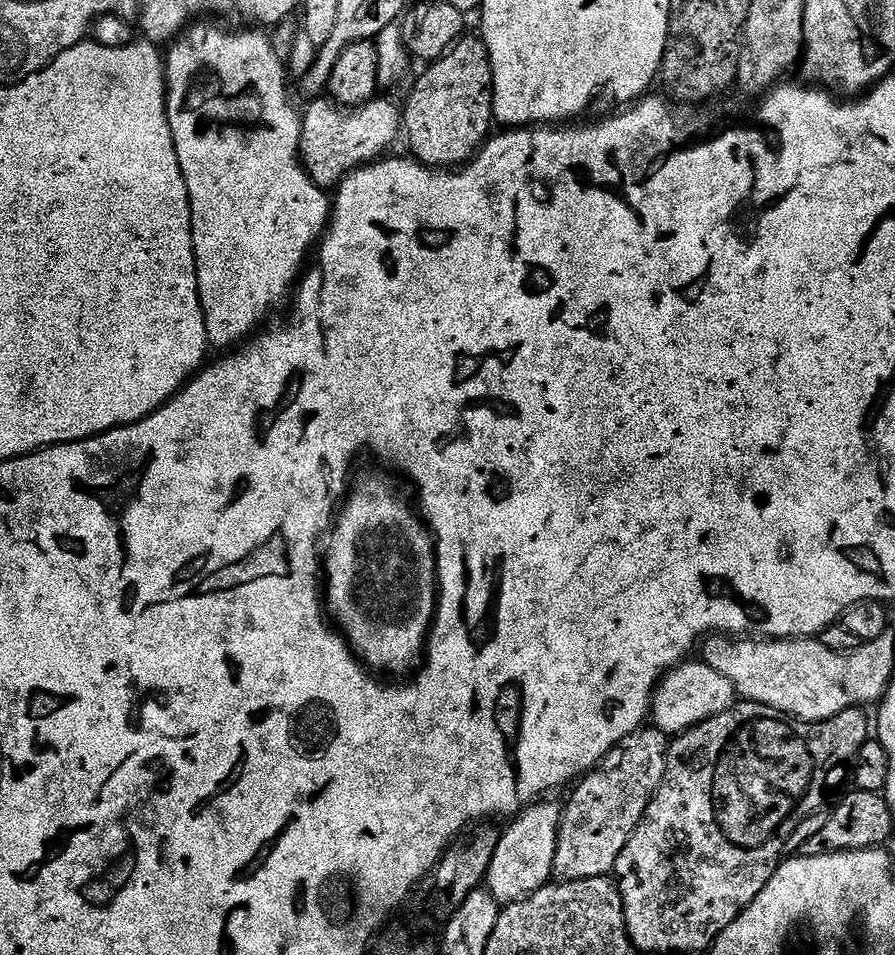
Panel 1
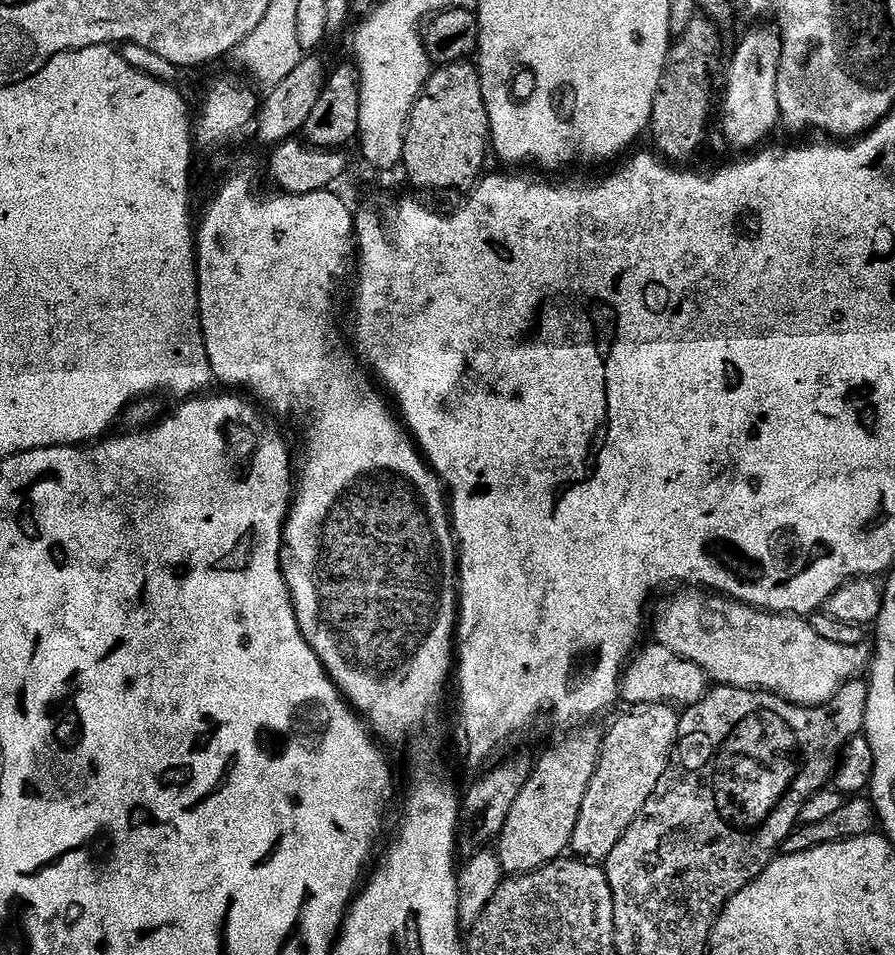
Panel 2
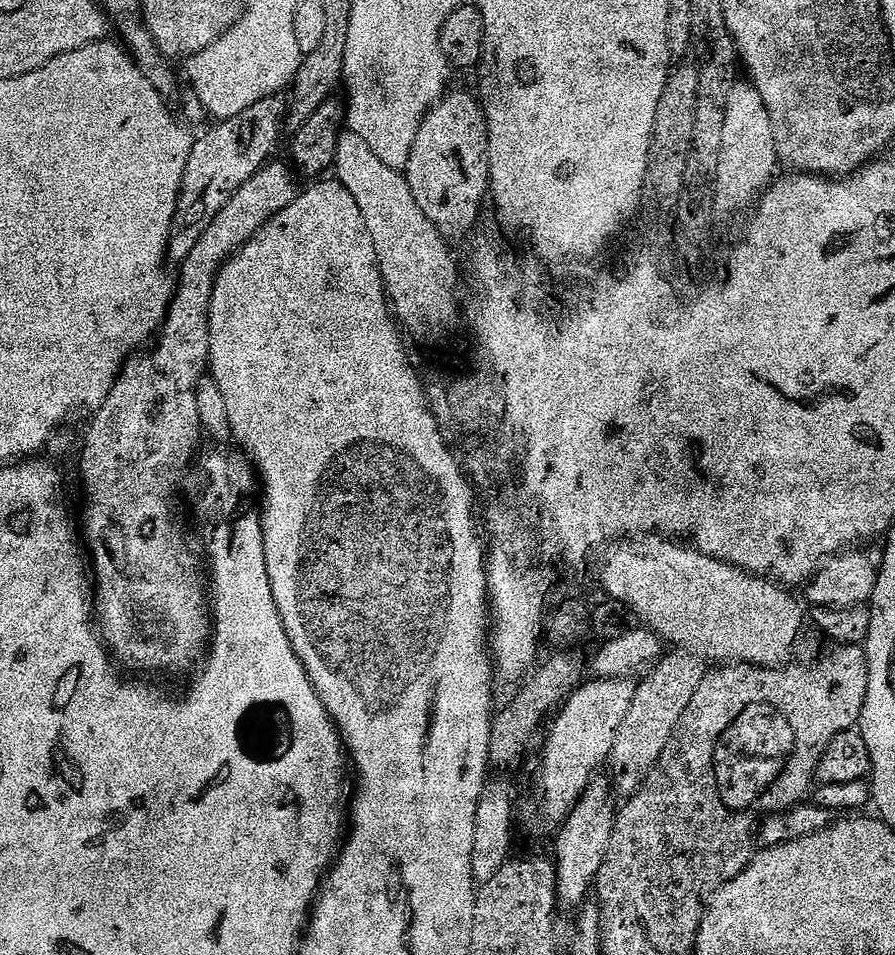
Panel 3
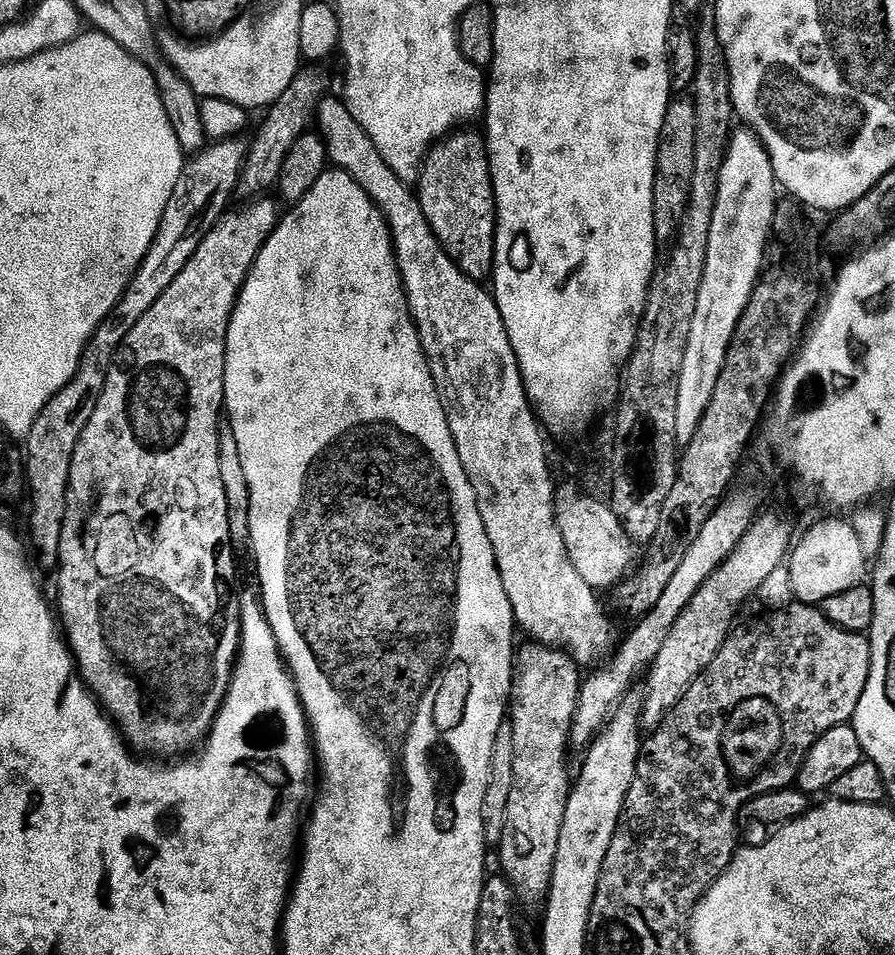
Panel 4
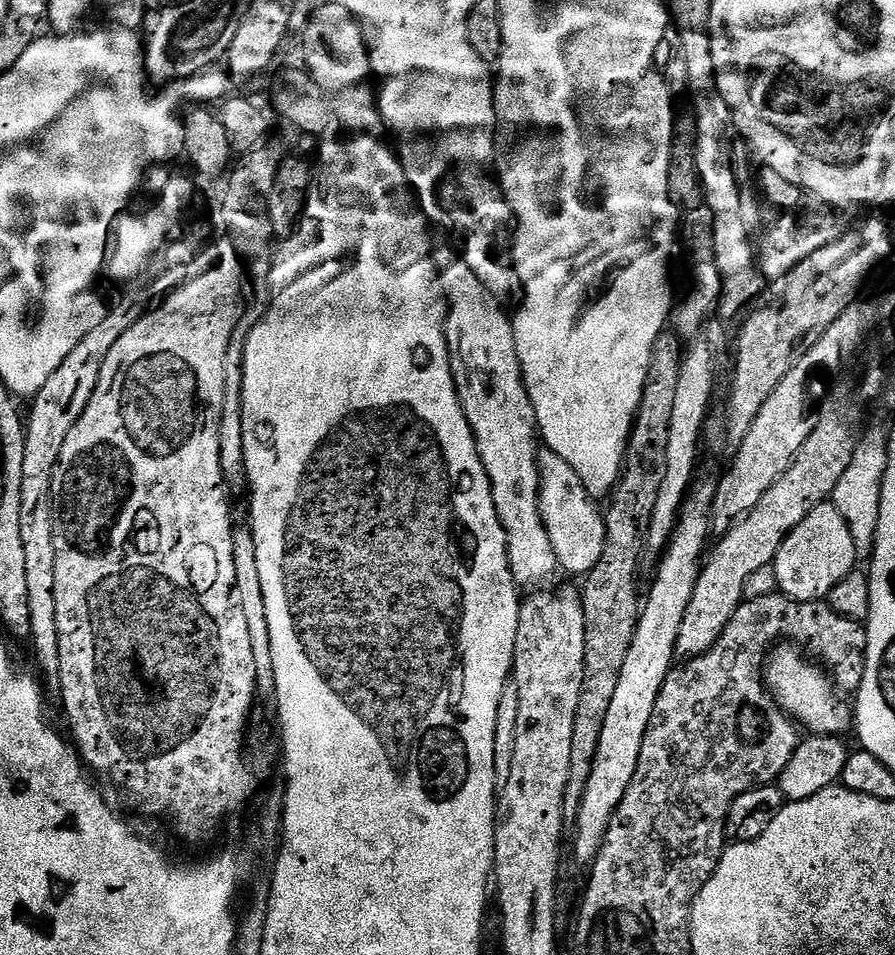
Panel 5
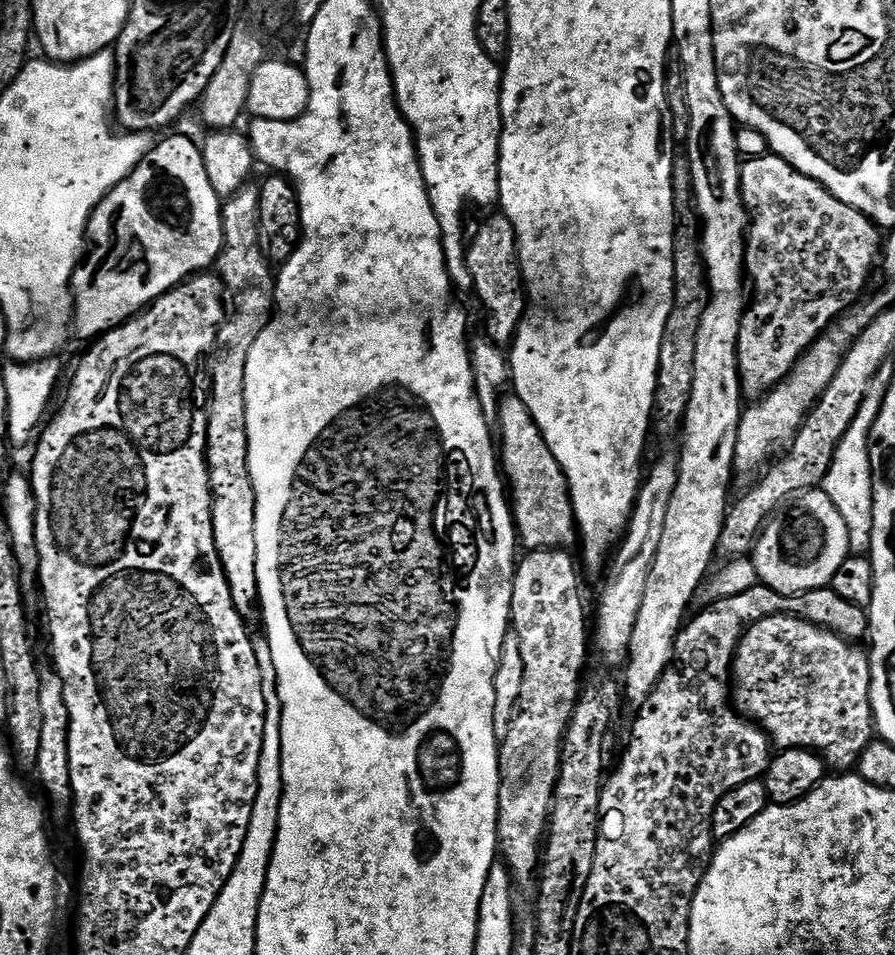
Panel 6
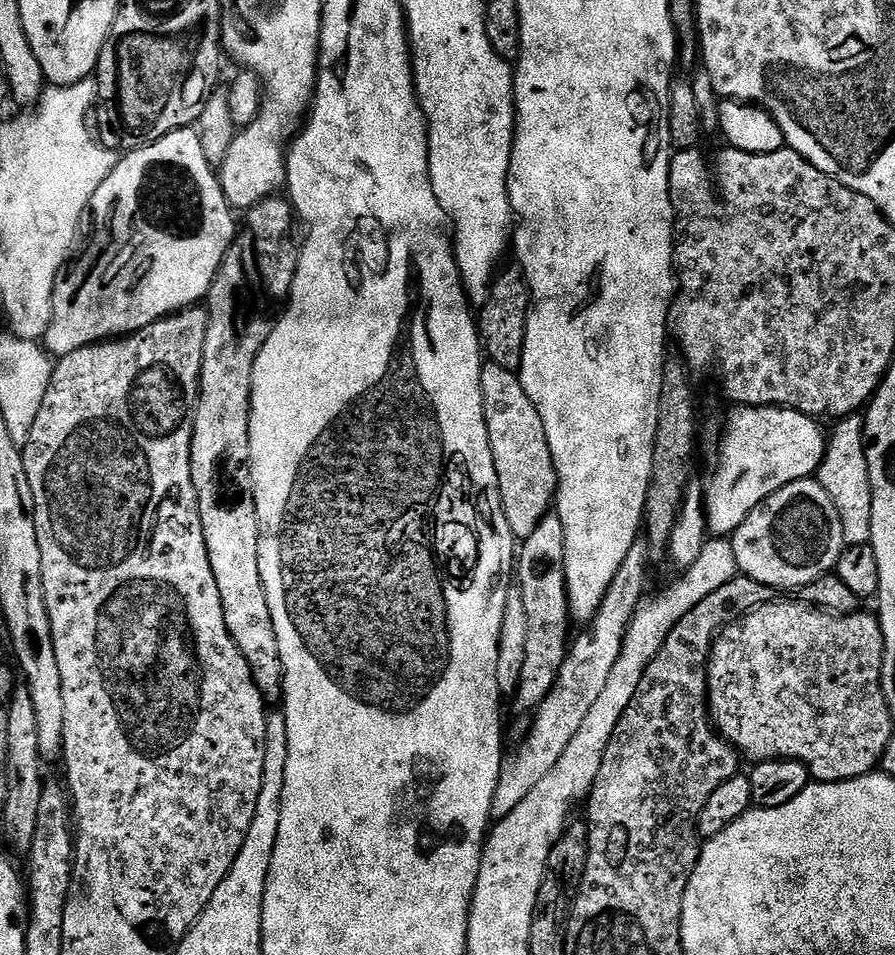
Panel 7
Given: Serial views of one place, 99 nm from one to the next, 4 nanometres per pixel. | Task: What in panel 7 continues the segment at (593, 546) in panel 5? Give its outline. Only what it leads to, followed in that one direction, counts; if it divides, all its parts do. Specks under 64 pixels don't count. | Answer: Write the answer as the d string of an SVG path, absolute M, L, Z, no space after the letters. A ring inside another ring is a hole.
M491 362L482 367L482 402L486 430L490 434L490 450L494 454L494 470L498 474L502 510L513 537L523 542L530 538L530 534L534 534L534 530L538 530L538 522L553 511L556 498L556 467L550 454L550 442L546 438L546 426L542 426L542 418L538 410L534 410L534 402L526 398L526 390L522 390L519 375Z

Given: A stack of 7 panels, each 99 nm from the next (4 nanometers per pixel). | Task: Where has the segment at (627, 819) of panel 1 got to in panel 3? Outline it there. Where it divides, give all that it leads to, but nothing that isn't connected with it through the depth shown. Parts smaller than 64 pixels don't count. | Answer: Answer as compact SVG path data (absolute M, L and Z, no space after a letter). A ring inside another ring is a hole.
M672 650L669 656L668 653L661 655L656 661L651 671L647 673L648 680L641 679L637 683L634 702L630 702L630 710L626 710L626 718L622 721L622 726L618 726L618 738L614 742L610 761L610 768L616 771L614 788L619 795L621 792L621 797L633 796L643 786L650 770L654 770L682 714L686 714L686 706L690 706L690 698L694 698L694 690L702 686L705 671L705 661L699 656L695 656L692 652Z

